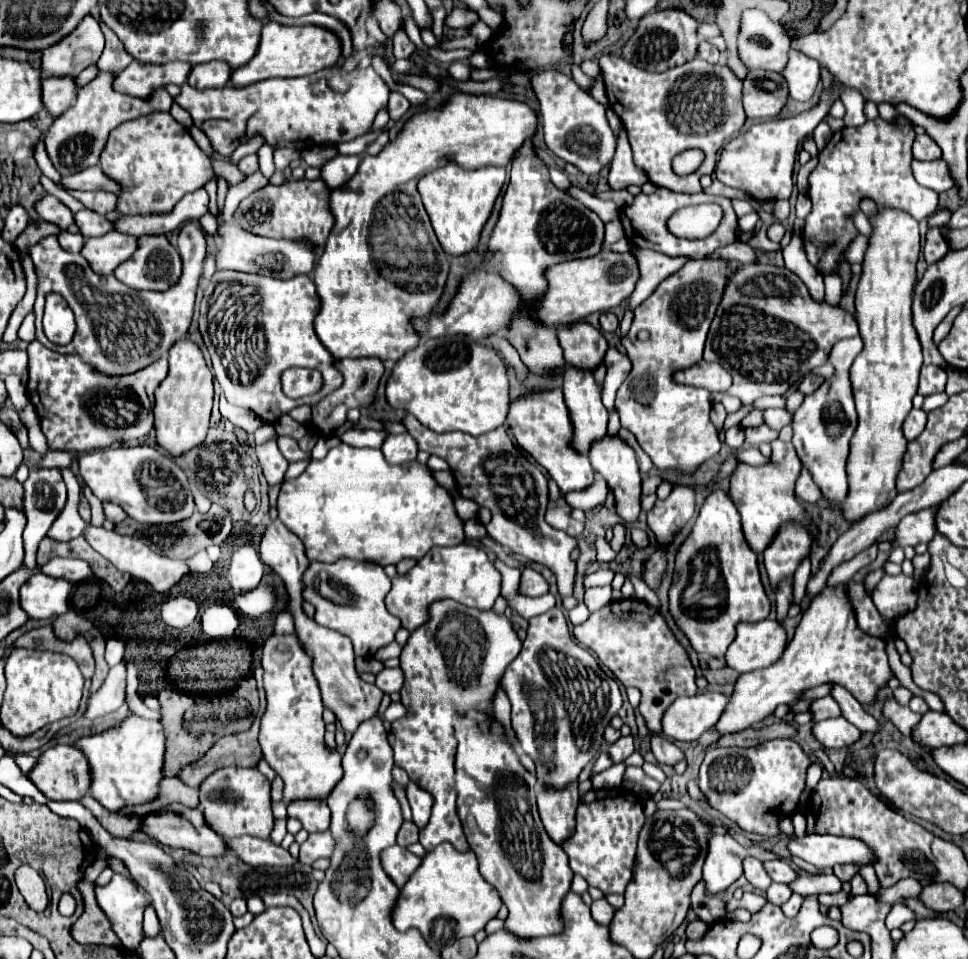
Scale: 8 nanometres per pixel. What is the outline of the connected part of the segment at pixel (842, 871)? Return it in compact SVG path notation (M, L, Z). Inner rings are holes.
M847 864L847 866L835 866L833 870L835 870L835 876L837 876L837 878L841 878L843 882L849 882L855 874L859 874L861 866L851 866L851 864Z

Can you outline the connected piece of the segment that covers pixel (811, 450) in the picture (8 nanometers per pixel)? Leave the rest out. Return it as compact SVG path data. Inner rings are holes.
M859 336L837 342L829 354L829 362L835 366L837 374L831 380L825 380L793 414L793 446L799 454L803 468L809 470L813 482L821 488L823 496L831 502L841 502L847 498L847 456L849 456L849 440L857 426L857 412L851 394L851 382L847 370L855 356L861 352L863 342Z

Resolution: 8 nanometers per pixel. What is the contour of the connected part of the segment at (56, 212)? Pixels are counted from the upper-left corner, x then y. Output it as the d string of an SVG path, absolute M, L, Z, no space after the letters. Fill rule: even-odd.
M45 196L41 198L37 204L35 204L39 216L45 220L45 222L51 222L51 224L57 224L61 230L67 230L75 224L75 218L73 218L73 212L63 204L59 202L55 196Z

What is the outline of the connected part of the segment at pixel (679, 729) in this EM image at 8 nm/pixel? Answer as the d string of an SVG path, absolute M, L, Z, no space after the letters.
M719 692L677 698L663 716L663 734L683 742L697 740L705 730L717 724L727 702L729 698Z

